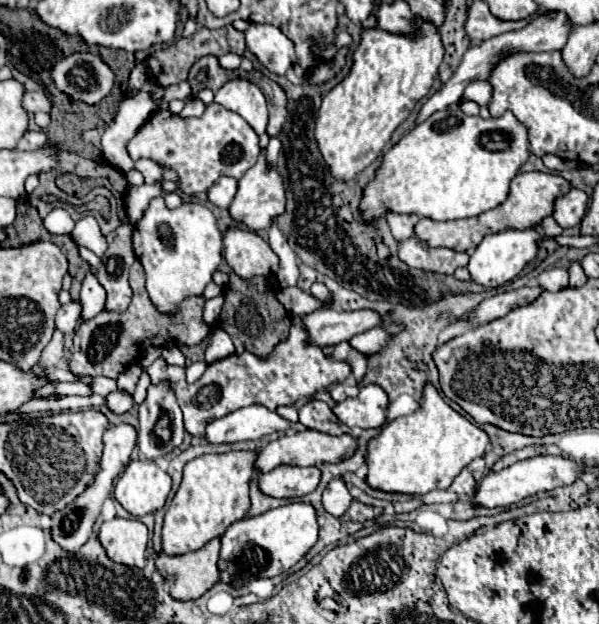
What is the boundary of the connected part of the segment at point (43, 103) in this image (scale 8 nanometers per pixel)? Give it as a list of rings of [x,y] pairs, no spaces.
[[[27,91],[23,95],[23,109],[27,113],[37,113],[37,111],[45,111],[49,113],[51,111],[51,101],[45,97],[43,91]]]

